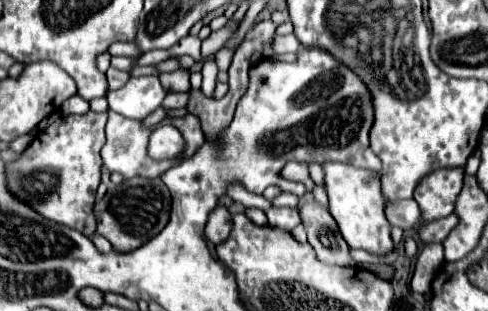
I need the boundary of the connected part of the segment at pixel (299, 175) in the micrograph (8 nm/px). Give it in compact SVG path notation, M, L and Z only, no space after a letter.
M287 162L283 168L283 174L287 180L295 180L295 182L303 182L307 186L309 192L312 191L315 183L309 178L307 172L307 164L305 162Z

